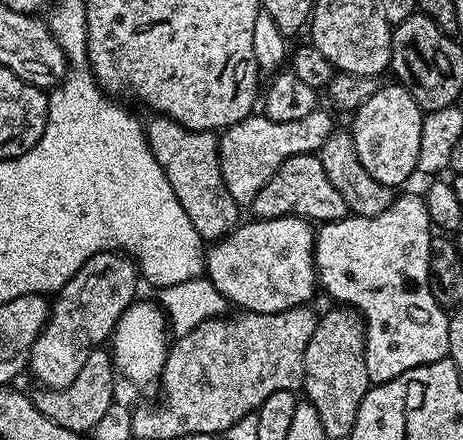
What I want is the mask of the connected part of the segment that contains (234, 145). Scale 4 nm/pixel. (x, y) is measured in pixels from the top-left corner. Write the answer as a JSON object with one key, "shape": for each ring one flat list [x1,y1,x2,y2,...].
{"shape":[[325,107,311,111,311,115,303,115,303,119,291,119,291,123,275,123,264,115,250,115,224,130,219,137,223,183,227,183,227,191,231,191,231,199,235,199,237,206,252,206,255,195,263,191,263,183,267,183,287,159,304,153,316,154,327,135,333,133,332,115]]}

